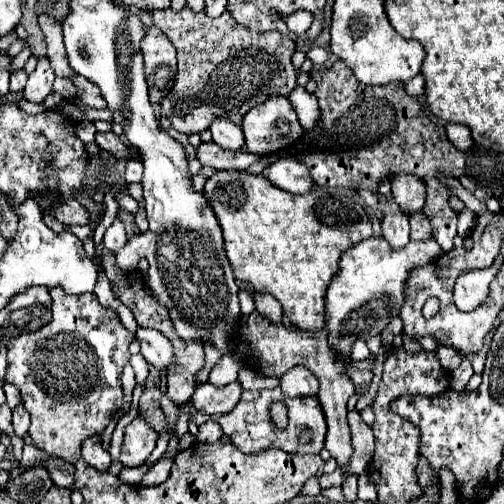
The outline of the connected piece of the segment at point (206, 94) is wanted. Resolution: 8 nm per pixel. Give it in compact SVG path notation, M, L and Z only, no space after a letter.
M184 6L180 12L172 12L170 8L150 10L150 16L152 22L170 38L178 52L176 82L170 94L160 100L160 116L166 116L172 122L172 128L186 136L206 130L216 118L226 118L234 124L240 124L248 110L262 104L272 94L288 96L296 88L298 70L292 64L296 44L280 32L252 32L234 22L228 12L218 18L208 18L204 12L194 12L188 6Z

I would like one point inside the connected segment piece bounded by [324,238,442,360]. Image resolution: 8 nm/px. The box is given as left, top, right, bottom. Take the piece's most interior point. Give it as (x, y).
(365, 294)

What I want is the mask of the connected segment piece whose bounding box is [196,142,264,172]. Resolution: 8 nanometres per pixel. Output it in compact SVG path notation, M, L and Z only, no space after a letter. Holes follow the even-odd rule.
M202 142L196 148L196 159L202 162L202 166L210 166L214 170L248 170L254 162L258 162L264 156L256 156L248 150L222 150L214 142ZM214 152L214 154L212 154Z

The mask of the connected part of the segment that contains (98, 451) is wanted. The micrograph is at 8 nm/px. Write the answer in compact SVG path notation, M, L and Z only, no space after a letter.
M92 434L82 442L82 458L98 470L108 470L110 466L110 454L102 446L102 434Z

